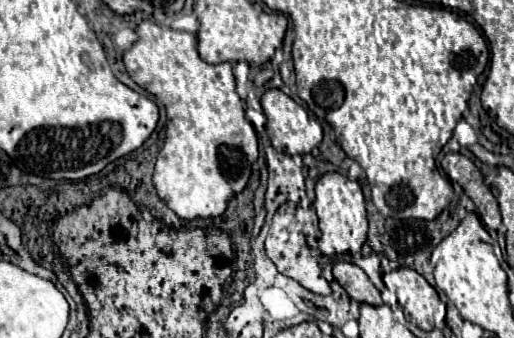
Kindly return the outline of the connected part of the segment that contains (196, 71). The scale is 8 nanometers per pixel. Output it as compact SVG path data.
M142 21L136 27L136 35L138 41L122 57L126 71L140 87L152 93L158 101L162 101L168 113L166 141L156 159L156 169L152 177L154 189L158 197L168 205L168 209L172 209L180 219L190 221L196 217L218 217L226 211L230 199L244 191L252 173L252 165L258 159L256 131L244 115L242 99L236 93L232 65L210 65L202 61L197 49L196 33L174 31L166 25Z

